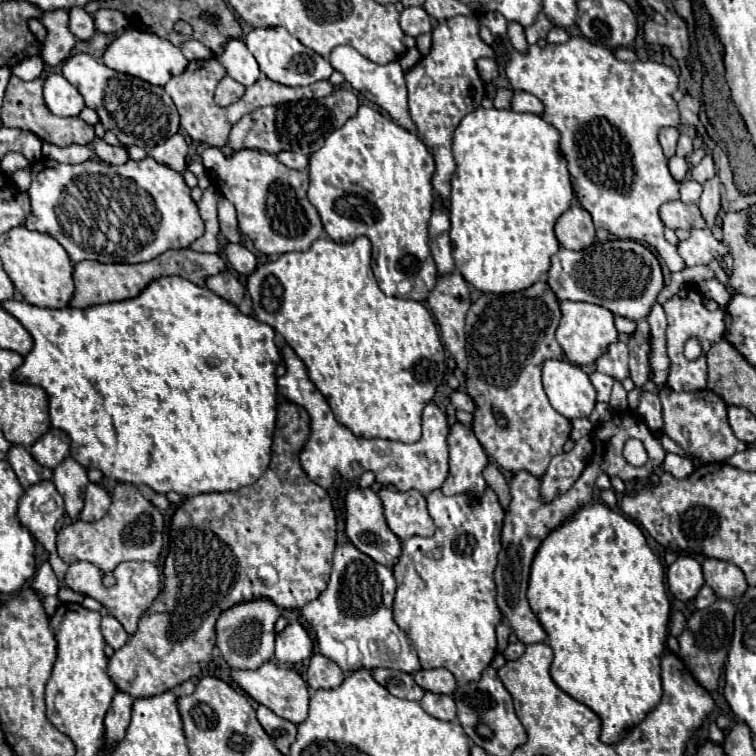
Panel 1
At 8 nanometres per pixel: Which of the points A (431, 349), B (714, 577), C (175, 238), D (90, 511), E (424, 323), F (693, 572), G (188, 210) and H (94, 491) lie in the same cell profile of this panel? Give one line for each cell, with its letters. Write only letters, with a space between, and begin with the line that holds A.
A E
B
C G
D H
F

